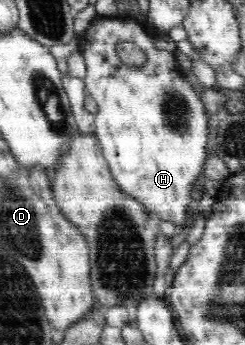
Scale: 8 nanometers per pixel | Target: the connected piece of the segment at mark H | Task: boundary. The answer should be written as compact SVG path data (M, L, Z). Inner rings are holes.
M99 17L91 23L91 26L89 26L87 30L85 30L84 35L78 37L78 46L80 54L83 55L83 61L85 61L85 65L87 66L86 75L82 78L84 80L84 88L86 89L86 92L91 95L91 98L97 103L97 112L94 115L94 126L96 127L95 135L99 139L99 144L101 145L101 149L103 149L103 154L113 180L119 185L119 189L121 189L123 193L132 196L132 198L137 202L141 202L141 204L147 208L147 211L149 211L149 215L155 215L159 220L171 221L176 224L178 229L180 229L188 222L189 218L191 218L189 205L192 200L190 194L193 190L193 184L197 183L196 180L203 172L204 162L207 158L205 145L207 144L208 118L205 118L202 99L199 98L197 93L195 93L193 87L191 87L191 83L185 79L185 72L178 65L173 52L157 48L149 26L139 20L135 20L132 17ZM122 41L135 42L137 46L143 49L145 55L147 55L147 62L145 62L143 66L139 66L139 68L129 68L129 66L123 64L114 49L115 45Z

